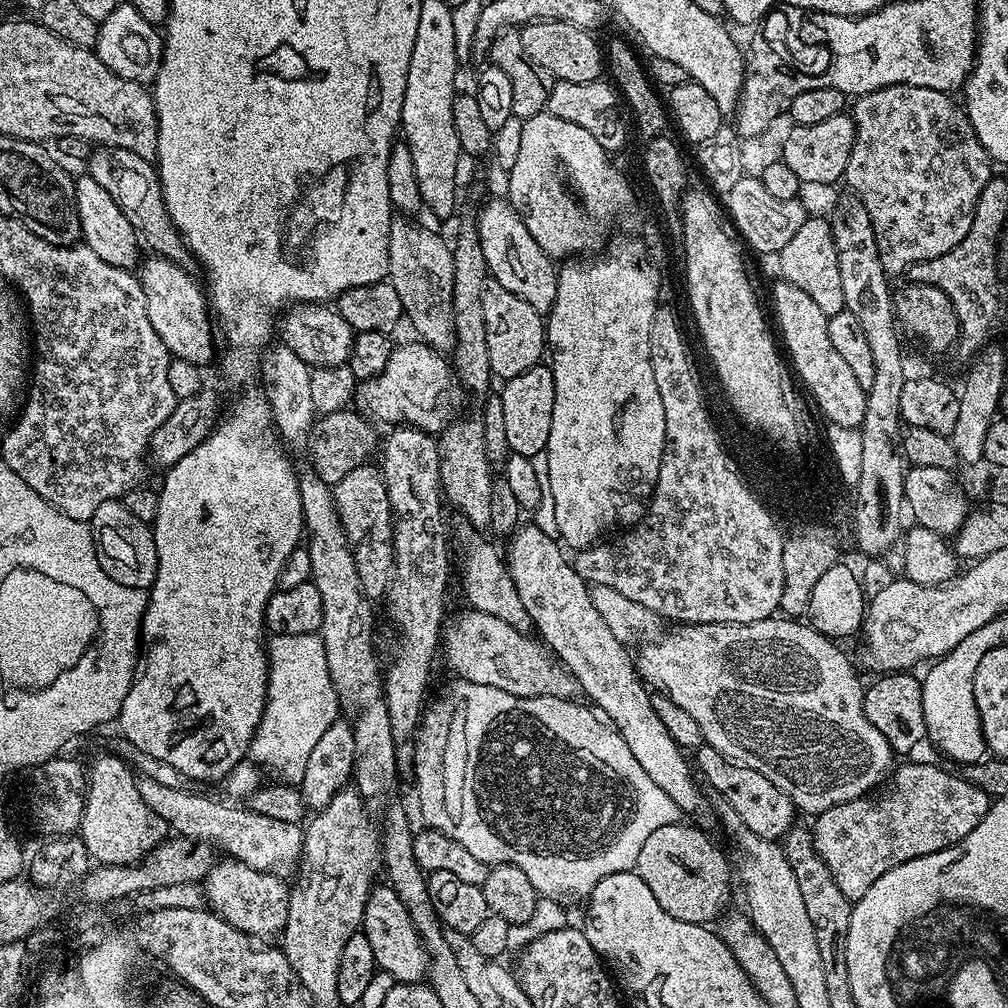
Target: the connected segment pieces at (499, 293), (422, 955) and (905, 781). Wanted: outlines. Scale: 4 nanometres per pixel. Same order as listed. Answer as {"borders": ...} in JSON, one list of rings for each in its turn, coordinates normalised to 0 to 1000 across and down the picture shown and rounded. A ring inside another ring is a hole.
{"borders":[[[[483,277],[478,284],[478,315],[482,323],[482,348],[486,351],[486,367],[497,378],[510,375],[542,353],[542,317],[526,300],[518,300],[514,292],[506,292],[490,277]]],[[[388,879],[370,880],[361,900],[361,915],[359,924],[367,934],[371,942],[373,959],[378,964],[387,966],[390,973],[398,976],[416,976],[425,967],[425,944],[417,934],[417,925],[409,914],[406,898],[402,897]]],[[[897,758],[892,762],[868,788],[823,800],[823,804],[809,807],[810,814],[805,814],[808,839],[815,855],[823,859],[831,883],[846,895],[887,859],[954,835],[978,812],[981,790],[955,769],[947,770],[929,758]]]]}

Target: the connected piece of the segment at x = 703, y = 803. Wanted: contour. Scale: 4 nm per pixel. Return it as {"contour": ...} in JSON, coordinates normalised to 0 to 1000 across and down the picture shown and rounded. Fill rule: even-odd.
{"contour":[[[531,518],[520,522],[513,523],[503,537],[502,561],[506,573],[510,573],[510,585],[514,585],[514,593],[518,593],[522,609],[526,609],[529,624],[533,628],[536,626],[535,634],[574,677],[576,688],[584,690],[582,693],[614,726],[621,740],[625,740],[625,748],[633,752],[633,760],[637,760],[648,776],[669,792],[676,807],[691,814],[700,813],[702,794],[698,791],[699,783],[692,777],[684,751],[683,754],[679,751],[682,750],[680,743],[674,742],[669,732],[665,732],[661,720],[657,720],[657,712],[653,712],[649,704],[647,690],[631,667],[624,644],[605,629],[601,617],[597,617],[593,605],[589,605],[584,580],[571,568],[570,559],[560,553],[561,545]]]}

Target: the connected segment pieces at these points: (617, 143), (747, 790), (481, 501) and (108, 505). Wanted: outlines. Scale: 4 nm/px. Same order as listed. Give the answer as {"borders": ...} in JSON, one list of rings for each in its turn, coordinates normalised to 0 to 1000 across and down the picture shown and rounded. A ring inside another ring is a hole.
{"borders":[[[[596,77],[589,81],[562,81],[553,79],[544,88],[544,106],[550,117],[562,117],[569,125],[577,125],[604,153],[611,150],[623,139],[625,111],[619,102],[619,96],[611,89],[610,83]]],[[[701,740],[689,743],[688,762],[696,774],[698,769],[697,777],[703,783],[706,781],[715,790],[713,793],[725,800],[728,808],[732,808],[732,812],[736,812],[736,815],[740,815],[740,819],[744,819],[744,823],[752,827],[752,831],[773,834],[788,820],[789,813],[786,813],[792,810],[790,799],[781,788],[772,784],[772,780],[768,780],[768,776],[764,776],[764,772],[752,768],[752,764],[744,764],[744,760],[731,758],[712,744]]],[[[452,415],[433,433],[437,455],[437,482],[438,492],[445,501],[457,508],[459,515],[473,526],[485,523],[486,488],[490,473],[489,461],[482,452],[479,419],[476,415],[458,417]],[[448,499],[448,500],[447,500]]],[[[119,496],[101,498],[97,506],[93,506],[91,515],[91,536],[95,539],[97,558],[113,577],[121,577],[121,581],[150,584],[153,573],[157,569],[157,546],[151,533],[148,521],[137,518],[129,506]]]]}

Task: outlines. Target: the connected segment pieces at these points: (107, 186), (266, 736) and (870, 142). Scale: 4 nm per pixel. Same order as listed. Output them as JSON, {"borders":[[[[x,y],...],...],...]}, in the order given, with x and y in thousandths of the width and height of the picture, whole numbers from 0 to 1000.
{"borders":[[[[96,146],[92,150],[91,155],[85,160],[86,174],[93,177],[93,181],[97,181],[97,185],[101,185],[101,188],[105,188],[105,192],[109,192],[109,196],[113,196],[113,200],[117,200],[117,204],[121,208],[121,212],[125,212],[125,216],[129,216],[129,224],[134,228],[136,234],[144,243],[151,245],[150,249],[157,254],[164,254],[167,258],[180,264],[186,263],[188,258],[188,251],[186,242],[179,235],[179,229],[173,224],[173,220],[169,216],[169,212],[165,208],[165,200],[161,196],[161,185],[159,184],[159,173],[155,170],[154,162],[145,157],[141,157],[137,153],[133,153],[129,149],[121,149],[120,147]]],[[[314,628],[271,630],[264,642],[267,662],[266,691],[262,697],[260,712],[250,729],[248,753],[263,767],[271,766],[275,775],[296,780],[300,776],[304,756],[308,753],[308,744],[312,744],[315,732],[319,732],[319,728],[323,728],[325,721],[338,709],[338,698],[333,690],[331,677],[328,676],[327,665],[324,664],[323,645],[320,644],[320,637]]],[[[888,83],[861,91],[857,95],[848,96],[846,103],[849,104],[845,108],[843,107],[845,120],[849,122],[849,136],[847,145],[843,149],[843,161],[839,161],[836,178],[841,179],[842,185],[850,190],[845,189],[853,201],[857,202],[859,211],[865,217],[871,253],[882,275],[888,276],[892,270],[893,273],[900,271],[901,266],[911,260],[919,260],[923,256],[931,256],[935,252],[946,248],[946,244],[950,244],[950,240],[954,240],[954,236],[958,236],[958,231],[962,228],[962,220],[966,220],[966,204],[970,204],[970,192],[974,192],[974,188],[981,179],[985,178],[986,171],[983,167],[985,164],[982,162],[980,150],[974,145],[974,141],[970,141],[970,133],[966,133],[966,125],[962,121],[959,111],[949,100],[947,103],[944,98],[945,96],[941,92],[923,89],[919,85]]]]}

